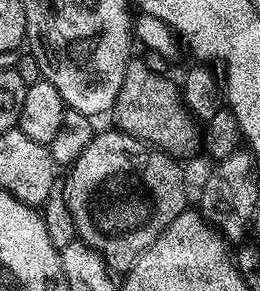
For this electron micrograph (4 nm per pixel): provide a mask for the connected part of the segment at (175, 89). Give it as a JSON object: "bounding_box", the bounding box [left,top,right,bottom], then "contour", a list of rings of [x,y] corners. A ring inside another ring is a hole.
{"bounding_box":[110,59,202,159],"contour":[[[141,59],[129,60],[110,117],[116,120],[113,122],[120,132],[144,141],[154,149],[162,150],[169,157],[185,159],[184,157],[192,157],[196,152],[201,152],[202,129],[184,102],[181,86],[177,82],[175,85],[170,78],[171,76],[150,71]]]}

